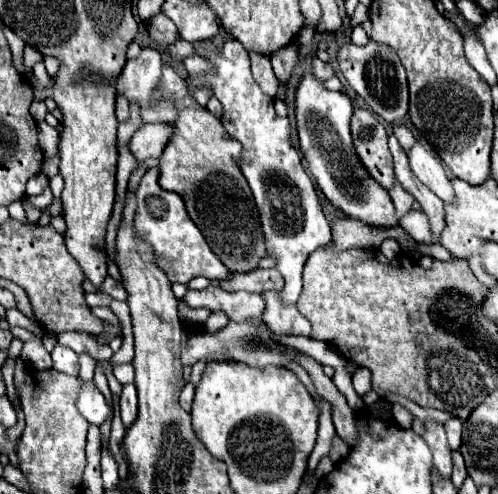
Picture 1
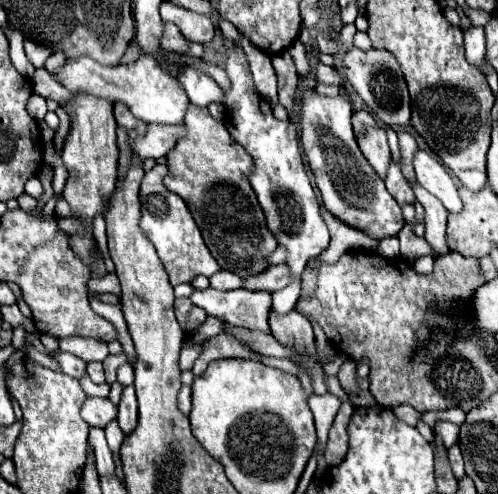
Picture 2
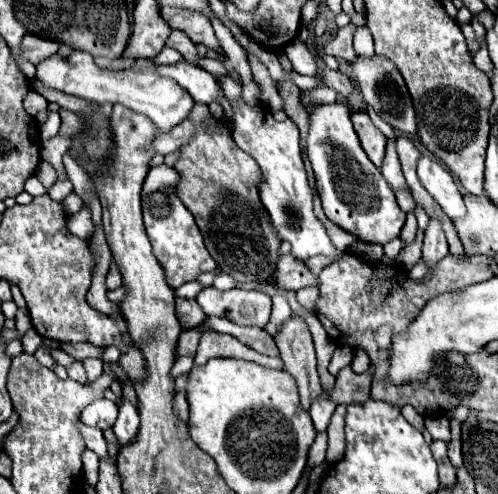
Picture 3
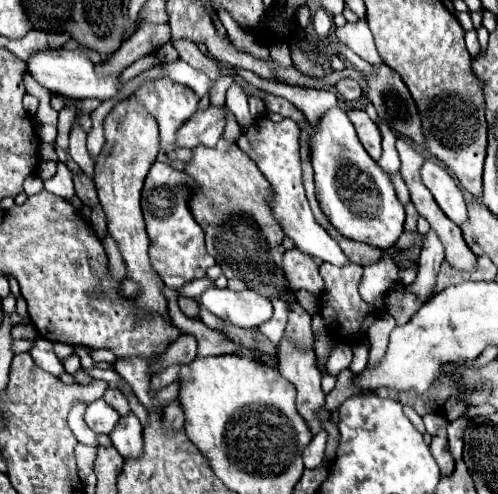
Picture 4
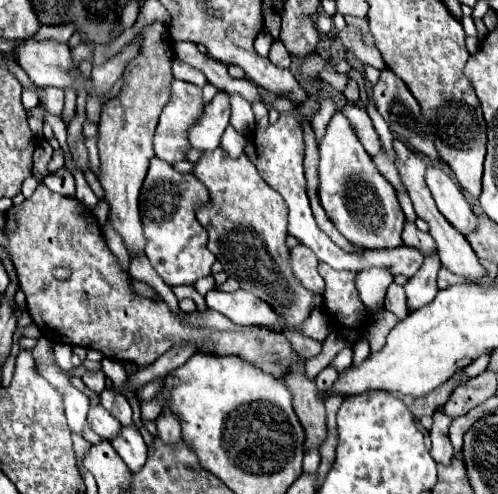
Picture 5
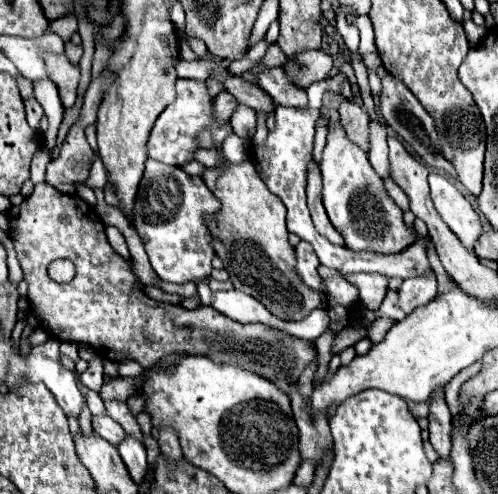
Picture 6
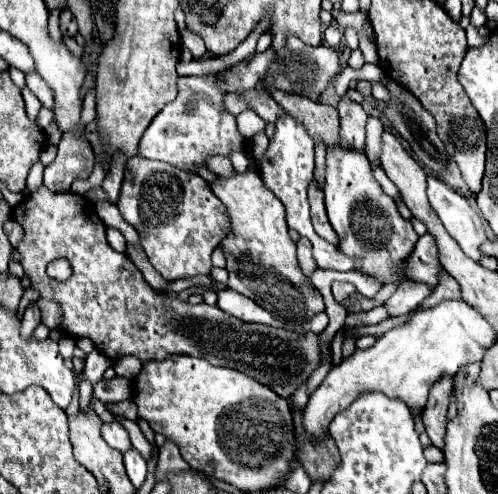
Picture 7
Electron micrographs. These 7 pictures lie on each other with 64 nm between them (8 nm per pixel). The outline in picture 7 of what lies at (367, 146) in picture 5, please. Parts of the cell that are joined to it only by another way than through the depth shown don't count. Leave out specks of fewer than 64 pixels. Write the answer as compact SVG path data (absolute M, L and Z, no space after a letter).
M342 96L340 104L338 104L338 112L340 112L340 138L344 144L352 146L352 148L364 148L366 142L366 120L368 114L364 112L364 108L350 100L348 96Z

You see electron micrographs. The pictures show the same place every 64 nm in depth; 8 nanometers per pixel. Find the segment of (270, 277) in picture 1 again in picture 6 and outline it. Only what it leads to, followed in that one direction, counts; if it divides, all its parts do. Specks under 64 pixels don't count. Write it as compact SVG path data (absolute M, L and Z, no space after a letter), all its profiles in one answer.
M300 242L296 246L296 260L298 260L296 272L302 278L302 282L312 290L322 292L322 278L320 278L320 274L316 270L320 262L318 262L318 256L314 254L314 250L312 250L312 246L308 242Z

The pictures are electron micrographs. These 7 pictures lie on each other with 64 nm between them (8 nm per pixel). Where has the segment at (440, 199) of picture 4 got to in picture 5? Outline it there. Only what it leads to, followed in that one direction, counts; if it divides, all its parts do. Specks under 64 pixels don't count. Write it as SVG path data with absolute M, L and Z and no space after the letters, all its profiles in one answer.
M438 166L426 168L426 184L444 218L462 234L476 228L476 216L458 184Z

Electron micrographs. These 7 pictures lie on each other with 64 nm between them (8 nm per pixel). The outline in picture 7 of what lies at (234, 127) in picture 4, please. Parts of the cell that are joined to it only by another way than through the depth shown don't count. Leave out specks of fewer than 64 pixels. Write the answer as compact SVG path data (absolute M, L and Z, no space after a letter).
M232 148L230 150L230 160L232 160L234 170L240 170L240 172L244 172L248 168L248 164L250 164L248 154L246 154L244 148Z

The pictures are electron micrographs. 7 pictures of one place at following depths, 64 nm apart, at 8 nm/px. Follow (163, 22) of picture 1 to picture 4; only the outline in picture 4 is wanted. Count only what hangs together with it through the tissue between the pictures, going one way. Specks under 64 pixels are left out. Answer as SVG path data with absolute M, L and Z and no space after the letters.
M180 38L180 40L172 40L172 46L178 50L180 58L182 58L184 62L188 62L192 68L198 68L198 70L206 72L206 74L210 76L210 80L220 78L220 72L218 72L218 64L216 64L216 60L204 56L192 40L184 40L184 38Z

